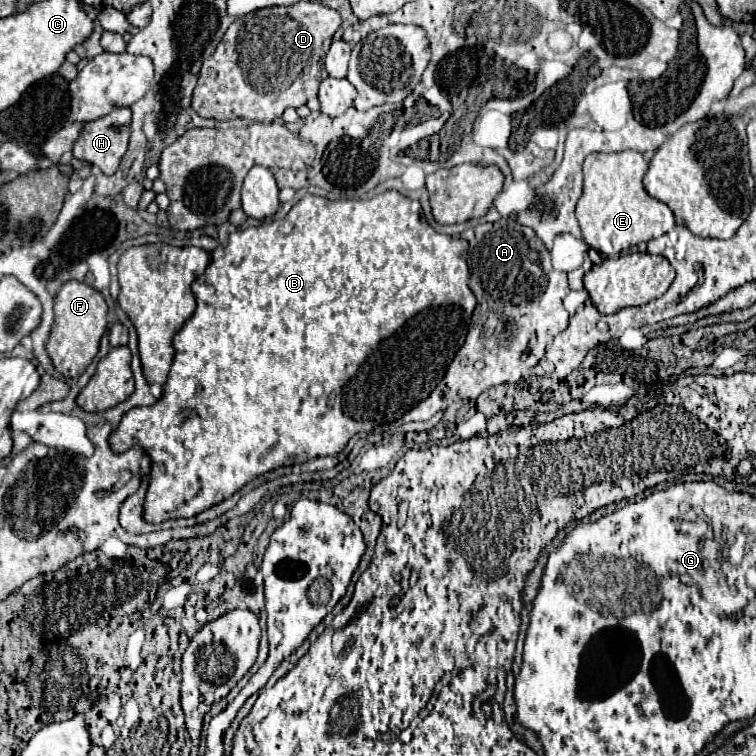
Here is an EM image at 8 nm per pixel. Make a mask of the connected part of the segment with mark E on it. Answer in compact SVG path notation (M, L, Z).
M635 150L625 152L593 152L583 162L583 194L577 202L577 220L583 242L599 254L613 256L641 242L649 242L675 226L673 212L659 200L651 198L641 178L647 172L647 160Z

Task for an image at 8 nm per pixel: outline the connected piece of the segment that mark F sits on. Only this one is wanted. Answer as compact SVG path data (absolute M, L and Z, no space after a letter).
M77 280L65 282L55 296L55 322L45 344L45 350L55 370L61 372L67 380L77 380L81 372L89 366L89 362L95 358L105 326L107 326L107 304L103 296L83 282Z

